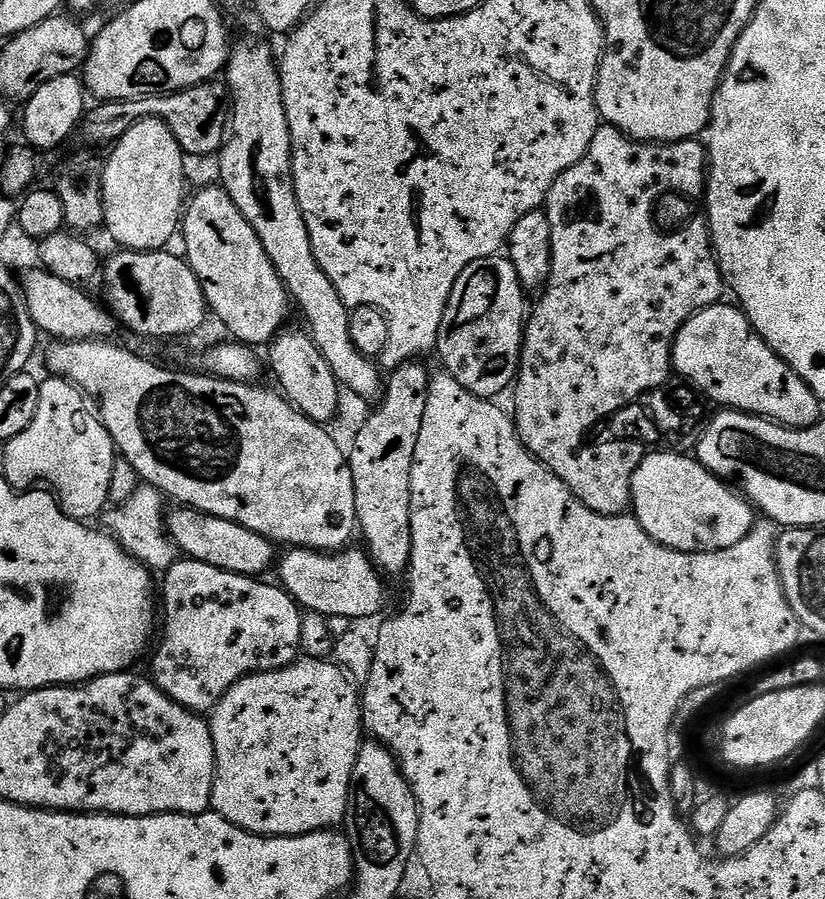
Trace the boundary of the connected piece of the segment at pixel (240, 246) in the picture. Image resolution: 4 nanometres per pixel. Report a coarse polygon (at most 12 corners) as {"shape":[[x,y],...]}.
{"shape":[[223,187],[183,209],[185,257],[233,341],[271,345],[288,292]]}

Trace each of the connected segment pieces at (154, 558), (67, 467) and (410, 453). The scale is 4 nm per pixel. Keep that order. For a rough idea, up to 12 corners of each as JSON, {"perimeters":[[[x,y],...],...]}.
{"perimeters":[[[141,483],[107,531],[153,574],[178,559],[166,497]],[[45,379],[4,448],[17,490],[72,520],[105,511],[116,443],[76,385]],[[391,369],[347,455],[359,535],[385,577],[412,561],[410,470],[430,372]]]}

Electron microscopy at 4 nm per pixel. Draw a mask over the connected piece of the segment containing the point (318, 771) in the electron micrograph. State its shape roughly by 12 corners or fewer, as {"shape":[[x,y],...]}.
{"shape":[[303,655],[212,709],[211,807],[255,836],[343,825],[360,696]]}

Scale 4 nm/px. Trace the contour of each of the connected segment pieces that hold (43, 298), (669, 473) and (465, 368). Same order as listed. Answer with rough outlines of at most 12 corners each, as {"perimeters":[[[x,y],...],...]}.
{"perimeters":[[[43,267],[22,280],[30,318],[56,342],[106,340],[118,325],[83,287]],[[645,455],[630,508],[675,552],[726,550],[753,505],[699,460]],[[503,255],[454,282],[435,351],[470,394],[513,387],[526,293]]]}

